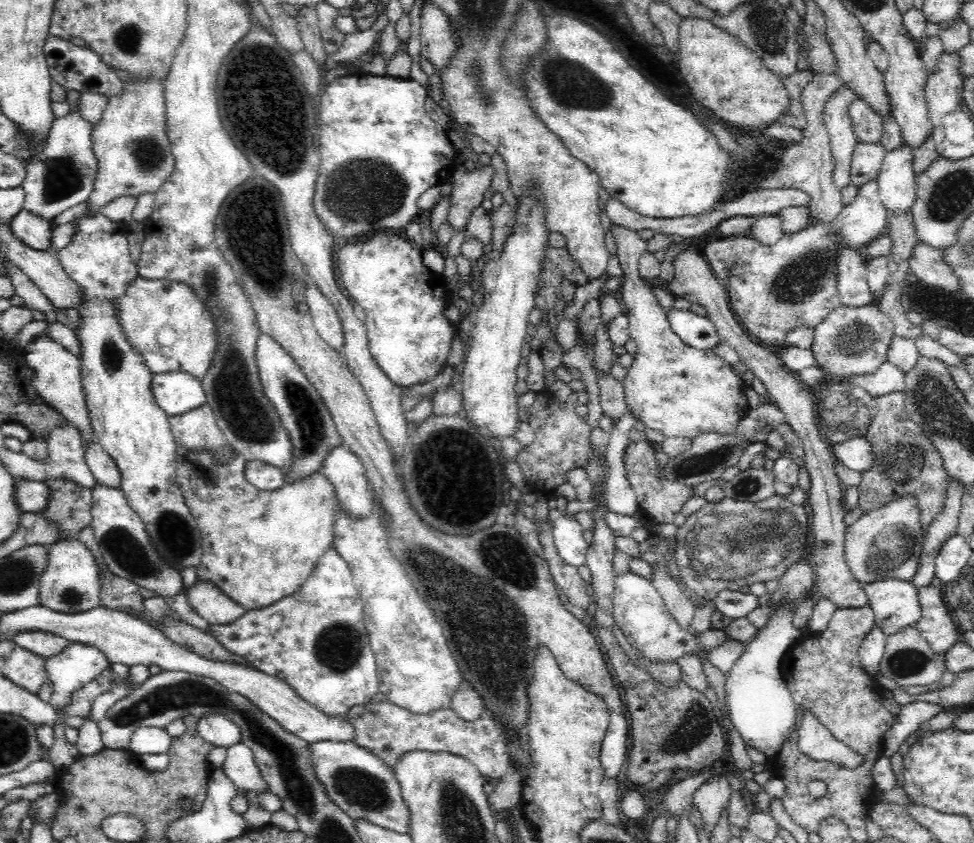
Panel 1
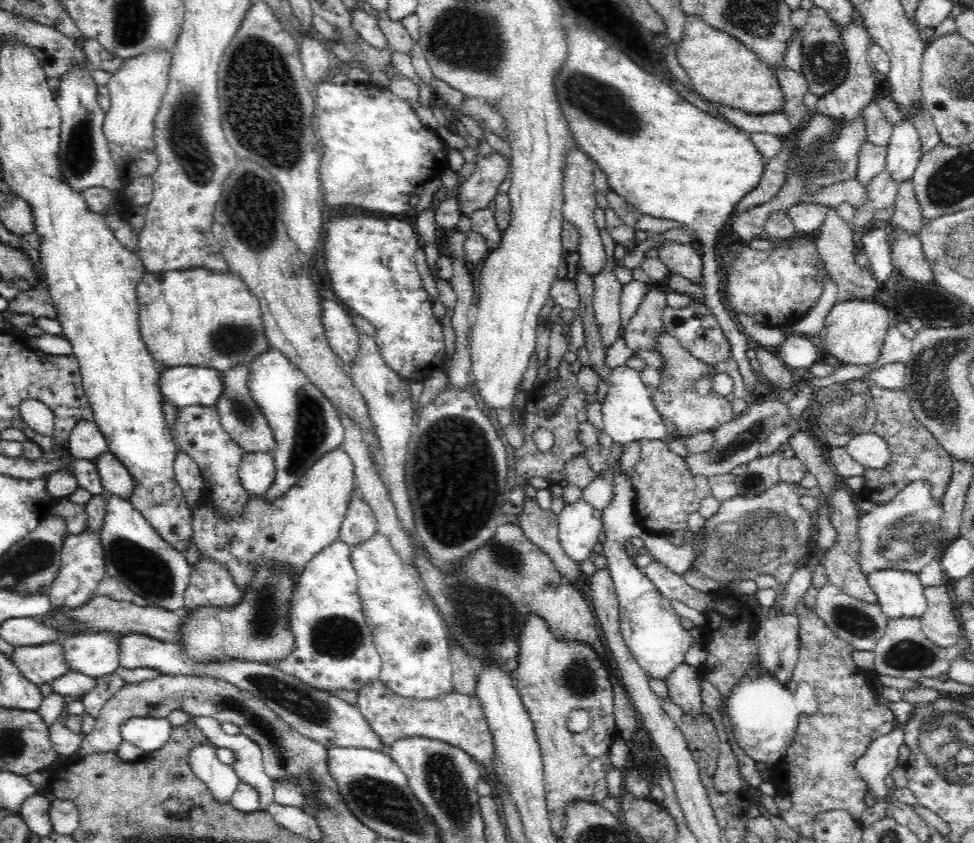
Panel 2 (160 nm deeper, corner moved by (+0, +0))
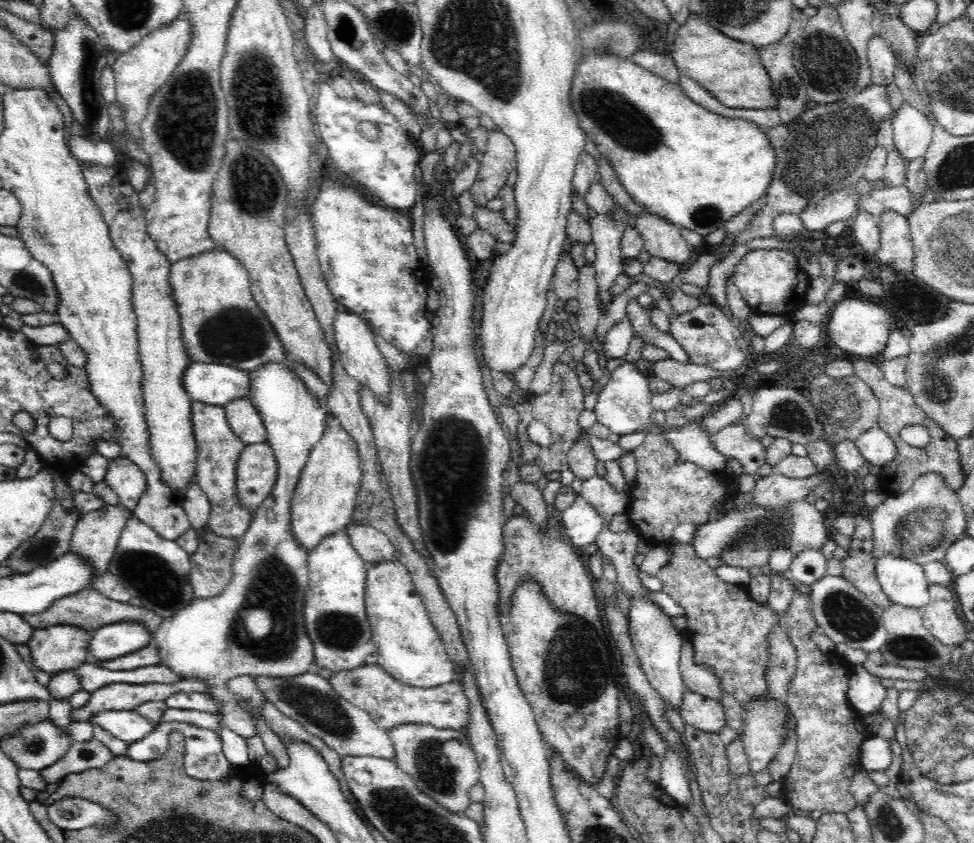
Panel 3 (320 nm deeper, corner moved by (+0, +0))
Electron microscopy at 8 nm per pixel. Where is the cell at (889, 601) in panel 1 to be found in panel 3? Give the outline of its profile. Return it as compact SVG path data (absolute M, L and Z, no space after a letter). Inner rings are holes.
M888 554L875 562L875 573L893 604L916 609L928 604L930 584L922 564Z

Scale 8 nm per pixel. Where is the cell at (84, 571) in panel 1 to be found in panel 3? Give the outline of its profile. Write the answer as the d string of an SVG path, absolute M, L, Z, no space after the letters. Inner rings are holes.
M119 502L105 504L104 508L100 508L100 510L92 510L81 514L71 536L70 551L89 562L96 578L109 570L110 561L115 556L119 534L130 517L134 517L132 509L127 509Z

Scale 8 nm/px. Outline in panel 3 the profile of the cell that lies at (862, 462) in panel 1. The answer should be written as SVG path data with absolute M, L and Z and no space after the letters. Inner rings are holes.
M879 425L861 434L855 443L861 450L860 454L872 464L875 470L889 463L897 455L894 440Z

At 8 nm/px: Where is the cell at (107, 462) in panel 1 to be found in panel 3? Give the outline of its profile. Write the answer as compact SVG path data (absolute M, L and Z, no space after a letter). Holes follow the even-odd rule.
M124 456L109 462L104 480L118 495L119 503L132 510L147 486L147 478L142 469Z

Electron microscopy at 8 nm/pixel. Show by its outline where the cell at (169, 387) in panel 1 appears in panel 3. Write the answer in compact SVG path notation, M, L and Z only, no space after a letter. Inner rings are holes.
M192 362L182 374L183 390L191 400L226 406L248 396L250 373L218 363Z

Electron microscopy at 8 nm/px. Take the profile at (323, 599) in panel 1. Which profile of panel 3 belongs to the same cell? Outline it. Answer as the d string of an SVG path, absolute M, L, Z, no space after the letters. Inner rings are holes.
M346 527L322 538L314 547L307 559L309 580L303 618L313 645L315 671L322 666L336 671L376 662L377 646L373 643L365 605L367 563L356 553Z

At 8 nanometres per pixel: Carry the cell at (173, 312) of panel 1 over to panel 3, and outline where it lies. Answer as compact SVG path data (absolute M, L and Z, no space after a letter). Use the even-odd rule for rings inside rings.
M215 246L213 250L173 262L170 268L170 286L178 305L184 345L192 362L225 364L253 371L266 363L282 363L287 358L276 331L271 328L271 322L254 301L248 272L226 250Z

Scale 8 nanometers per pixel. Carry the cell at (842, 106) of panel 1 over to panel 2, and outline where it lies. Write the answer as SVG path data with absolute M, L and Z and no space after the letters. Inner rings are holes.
M857 11L852 14L852 20L846 24L845 29L841 30L841 36L850 64L848 66L848 76L846 76L846 80L840 86L818 99L818 102L816 102L816 110L820 114L825 114L830 118L837 118L838 120L848 122L858 112L861 112L870 100L872 100L872 96L876 92L875 72L867 55L868 47L872 44L873 40L867 33L862 18Z

